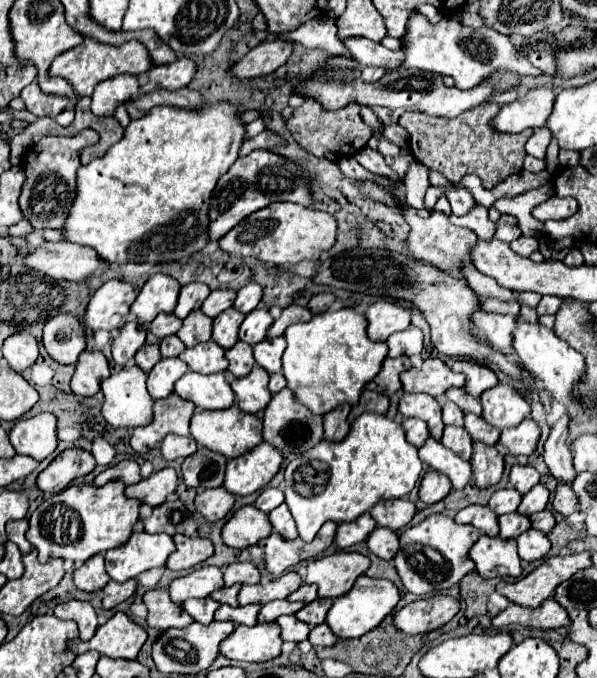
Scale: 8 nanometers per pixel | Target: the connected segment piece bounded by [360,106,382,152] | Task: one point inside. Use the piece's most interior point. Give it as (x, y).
(368, 116)

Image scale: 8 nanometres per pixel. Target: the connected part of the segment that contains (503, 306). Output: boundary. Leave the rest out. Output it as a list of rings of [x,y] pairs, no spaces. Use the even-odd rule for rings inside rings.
[[[480,298],[484,302],[484,308],[486,312],[496,312],[496,314],[512,314],[512,316],[518,316],[520,312],[520,306],[518,302],[502,302],[502,300],[490,300],[490,298]]]

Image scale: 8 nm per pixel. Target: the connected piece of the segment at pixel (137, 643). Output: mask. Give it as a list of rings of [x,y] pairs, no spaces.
[[[116,612],[106,624],[98,626],[90,640],[68,640],[68,648],[74,654],[84,654],[88,650],[98,650],[108,658],[128,658],[136,660],[142,644],[146,642],[146,630],[132,622],[124,612]]]

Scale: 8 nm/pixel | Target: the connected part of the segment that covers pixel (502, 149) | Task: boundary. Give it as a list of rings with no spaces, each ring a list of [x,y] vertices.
[[[486,102],[458,118],[436,118],[424,112],[406,112],[402,116],[402,126],[410,134],[410,150],[420,164],[444,174],[450,182],[460,182],[466,174],[476,174],[484,188],[492,188],[522,170],[526,156],[524,144],[532,136],[532,130],[522,130],[520,134],[494,130],[490,122],[500,108],[502,106],[496,102]]]

